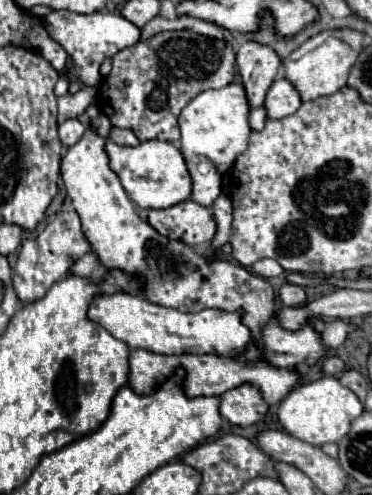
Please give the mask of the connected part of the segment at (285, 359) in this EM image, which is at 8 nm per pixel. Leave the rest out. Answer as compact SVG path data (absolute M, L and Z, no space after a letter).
M273 317L271 323L263 329L259 343L265 349L265 361L275 367L299 367L299 365L313 365L327 353L321 345L319 333L313 331L311 323L303 329L291 333L279 327L277 319Z

